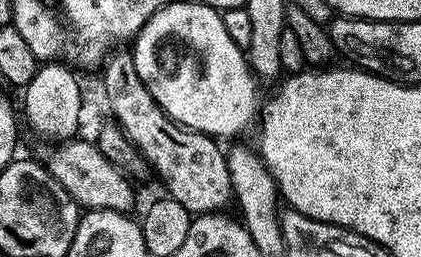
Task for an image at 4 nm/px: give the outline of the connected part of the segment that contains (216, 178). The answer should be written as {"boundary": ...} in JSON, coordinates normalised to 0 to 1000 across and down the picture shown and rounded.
{"boundary":[[[278,187],[252,222],[240,288],[240,335],[249,346],[249,397],[268,440],[266,471],[287,494],[295,521],[306,533],[306,556],[335,595],[344,619],[352,658],[363,661],[382,689],[392,720],[390,751],[399,767],[425,778],[435,809],[444,809],[451,833],[475,840],[482,833],[513,833],[537,813],[534,798],[556,782],[556,747],[549,700],[549,669],[542,661],[537,588],[523,584],[518,556],[499,537],[494,521],[470,521],[466,506],[447,506],[442,490],[411,475],[330,311],[330,280],[321,280],[321,233],[314,206],[297,187]]]}

